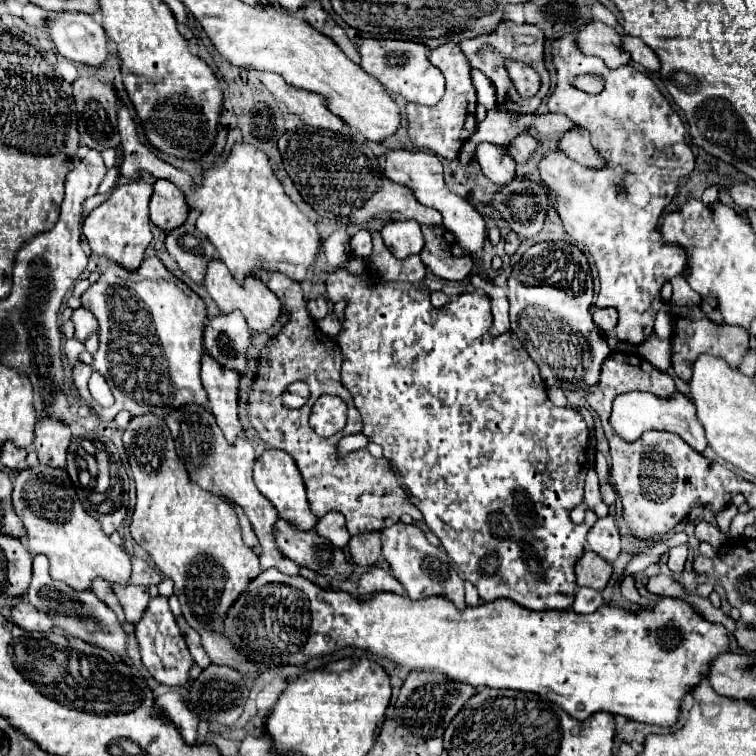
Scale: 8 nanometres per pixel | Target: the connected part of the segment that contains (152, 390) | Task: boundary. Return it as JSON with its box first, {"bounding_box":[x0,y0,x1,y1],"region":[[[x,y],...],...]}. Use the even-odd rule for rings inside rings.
{"bounding_box":[74,257,208,423],"region":[[[146,257],[136,271],[124,271],[124,267],[108,263],[108,269],[82,293],[80,301],[100,323],[100,347],[90,367],[78,365],[74,369],[74,381],[100,423],[110,423],[120,411],[164,417],[166,411],[186,403],[208,405],[200,381],[200,359],[204,353],[202,331],[208,321],[204,301],[174,277],[158,257]],[[96,369],[110,383],[116,399],[108,409],[100,407],[88,391],[88,377]]]}

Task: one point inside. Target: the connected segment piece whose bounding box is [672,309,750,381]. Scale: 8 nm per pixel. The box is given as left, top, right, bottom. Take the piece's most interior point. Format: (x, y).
(698, 334)

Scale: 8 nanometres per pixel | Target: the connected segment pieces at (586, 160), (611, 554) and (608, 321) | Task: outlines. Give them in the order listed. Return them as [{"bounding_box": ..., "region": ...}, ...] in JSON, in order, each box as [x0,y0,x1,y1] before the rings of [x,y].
[{"bounding_box":[558,127,600,167],"region":[[[574,127],[570,131],[566,131],[560,139],[558,139],[558,149],[570,157],[572,161],[580,163],[580,165],[586,165],[586,167],[600,167],[600,159],[590,143],[590,135],[588,131],[580,129],[580,127]]]},{"bounding_box":[587,515,620,563],"region":[[[608,515],[598,519],[587,534],[588,548],[612,563],[620,555],[620,533],[616,521]]]},{"bounding_box":[592,307,618,331],"region":[[[606,307],[606,309],[594,309],[592,311],[592,319],[594,323],[604,331],[612,331],[616,327],[616,321],[618,321],[618,311],[614,307]]]}]

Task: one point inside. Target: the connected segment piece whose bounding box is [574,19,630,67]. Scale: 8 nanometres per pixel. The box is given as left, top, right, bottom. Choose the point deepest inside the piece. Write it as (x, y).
(594, 38)

